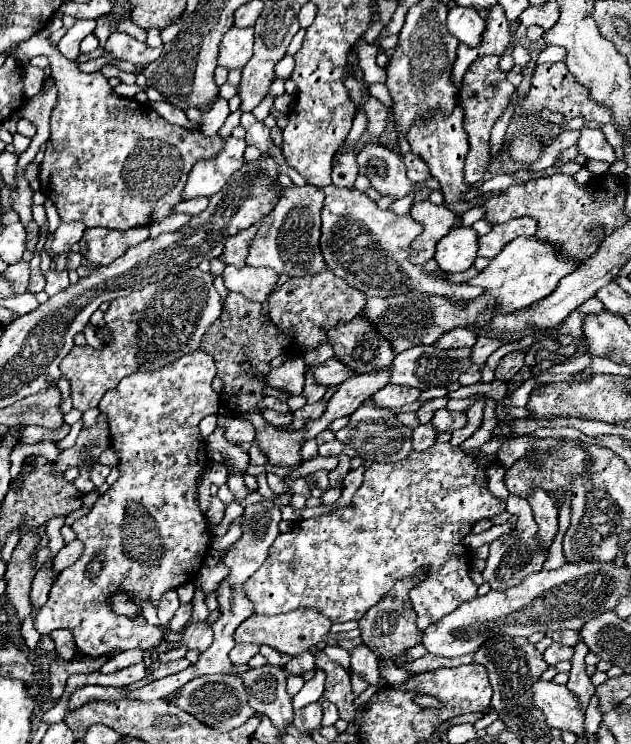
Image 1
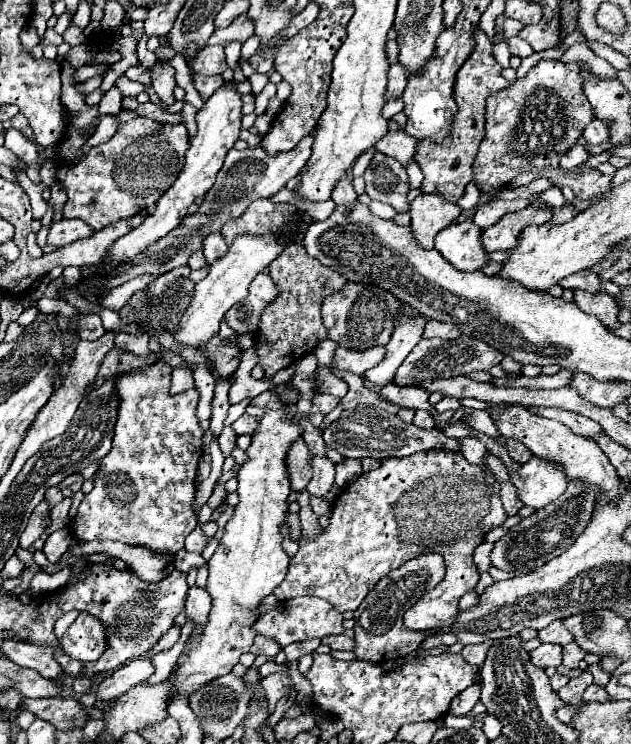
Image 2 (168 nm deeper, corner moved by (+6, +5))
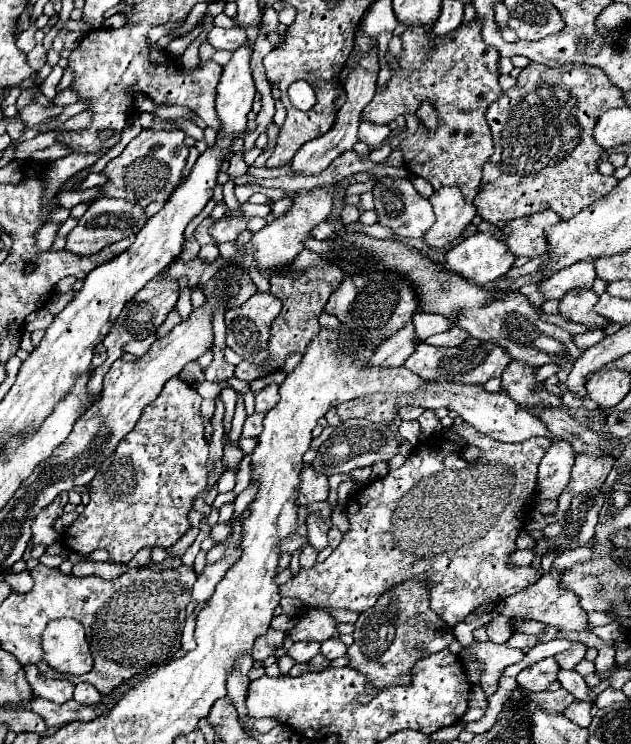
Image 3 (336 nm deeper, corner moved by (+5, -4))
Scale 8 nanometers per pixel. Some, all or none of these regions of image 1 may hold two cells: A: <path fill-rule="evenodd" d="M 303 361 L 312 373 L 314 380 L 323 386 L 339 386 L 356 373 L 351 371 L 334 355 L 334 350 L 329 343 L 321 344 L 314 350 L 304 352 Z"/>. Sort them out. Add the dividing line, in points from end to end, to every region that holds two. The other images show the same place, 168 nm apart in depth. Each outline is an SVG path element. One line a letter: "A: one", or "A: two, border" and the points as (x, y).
A: two, border (333, 354), (325, 361), (307, 368)

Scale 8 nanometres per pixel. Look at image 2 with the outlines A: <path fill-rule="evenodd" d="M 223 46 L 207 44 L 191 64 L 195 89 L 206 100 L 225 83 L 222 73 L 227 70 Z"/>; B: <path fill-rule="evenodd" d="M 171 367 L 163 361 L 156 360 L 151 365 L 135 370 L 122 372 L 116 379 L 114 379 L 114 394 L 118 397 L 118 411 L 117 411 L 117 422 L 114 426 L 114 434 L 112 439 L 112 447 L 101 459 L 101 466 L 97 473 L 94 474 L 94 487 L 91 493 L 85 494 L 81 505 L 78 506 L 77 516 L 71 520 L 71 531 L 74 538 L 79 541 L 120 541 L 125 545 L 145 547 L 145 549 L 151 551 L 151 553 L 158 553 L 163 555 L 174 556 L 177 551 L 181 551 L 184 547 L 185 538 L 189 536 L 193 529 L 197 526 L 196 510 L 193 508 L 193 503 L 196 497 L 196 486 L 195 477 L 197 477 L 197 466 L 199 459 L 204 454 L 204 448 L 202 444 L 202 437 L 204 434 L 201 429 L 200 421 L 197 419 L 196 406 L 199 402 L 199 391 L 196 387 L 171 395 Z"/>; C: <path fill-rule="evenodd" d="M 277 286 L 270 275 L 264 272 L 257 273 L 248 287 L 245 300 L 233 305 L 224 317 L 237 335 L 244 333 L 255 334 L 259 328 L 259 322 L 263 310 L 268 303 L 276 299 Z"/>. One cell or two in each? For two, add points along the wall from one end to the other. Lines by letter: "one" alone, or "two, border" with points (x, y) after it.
A: two, border (194, 73), (209, 76), (221, 75)
B: one
C: one

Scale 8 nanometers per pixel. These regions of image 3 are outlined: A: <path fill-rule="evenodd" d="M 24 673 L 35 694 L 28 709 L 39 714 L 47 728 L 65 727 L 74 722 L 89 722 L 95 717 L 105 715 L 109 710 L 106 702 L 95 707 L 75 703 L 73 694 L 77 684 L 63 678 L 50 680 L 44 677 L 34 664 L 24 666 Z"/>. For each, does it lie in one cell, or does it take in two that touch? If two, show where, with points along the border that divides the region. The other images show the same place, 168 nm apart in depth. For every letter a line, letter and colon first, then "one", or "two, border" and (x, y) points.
A: two, border (35, 696), (48, 699), (54, 703), (63, 703), (68, 699), (72, 699)

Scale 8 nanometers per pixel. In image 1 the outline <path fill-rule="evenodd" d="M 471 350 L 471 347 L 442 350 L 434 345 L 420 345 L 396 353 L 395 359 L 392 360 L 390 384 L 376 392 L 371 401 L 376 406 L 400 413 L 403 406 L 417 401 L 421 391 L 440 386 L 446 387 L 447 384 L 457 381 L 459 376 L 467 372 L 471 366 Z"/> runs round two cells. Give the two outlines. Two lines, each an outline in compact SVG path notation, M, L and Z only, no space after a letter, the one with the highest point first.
M420 345L408 348L404 352L396 353L392 360L390 383L408 388L418 388L420 391L428 388L446 387L455 382L463 372L471 366L471 347L442 350L434 345Z
M387 384L372 396L371 401L376 406L387 408L396 413L402 411L402 407L406 404L416 402L421 391L418 388L408 388L397 386L394 384Z

